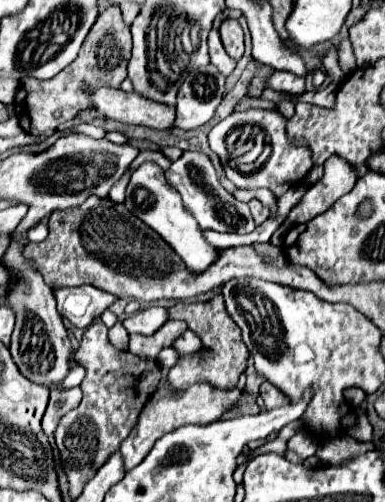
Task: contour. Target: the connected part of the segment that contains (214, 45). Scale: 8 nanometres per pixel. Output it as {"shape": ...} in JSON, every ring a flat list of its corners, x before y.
{"shape":[[211,29,211,33,209,33,209,56,210,63,215,65,223,75,233,73,237,61,225,53,221,37,219,37,219,29]]}

